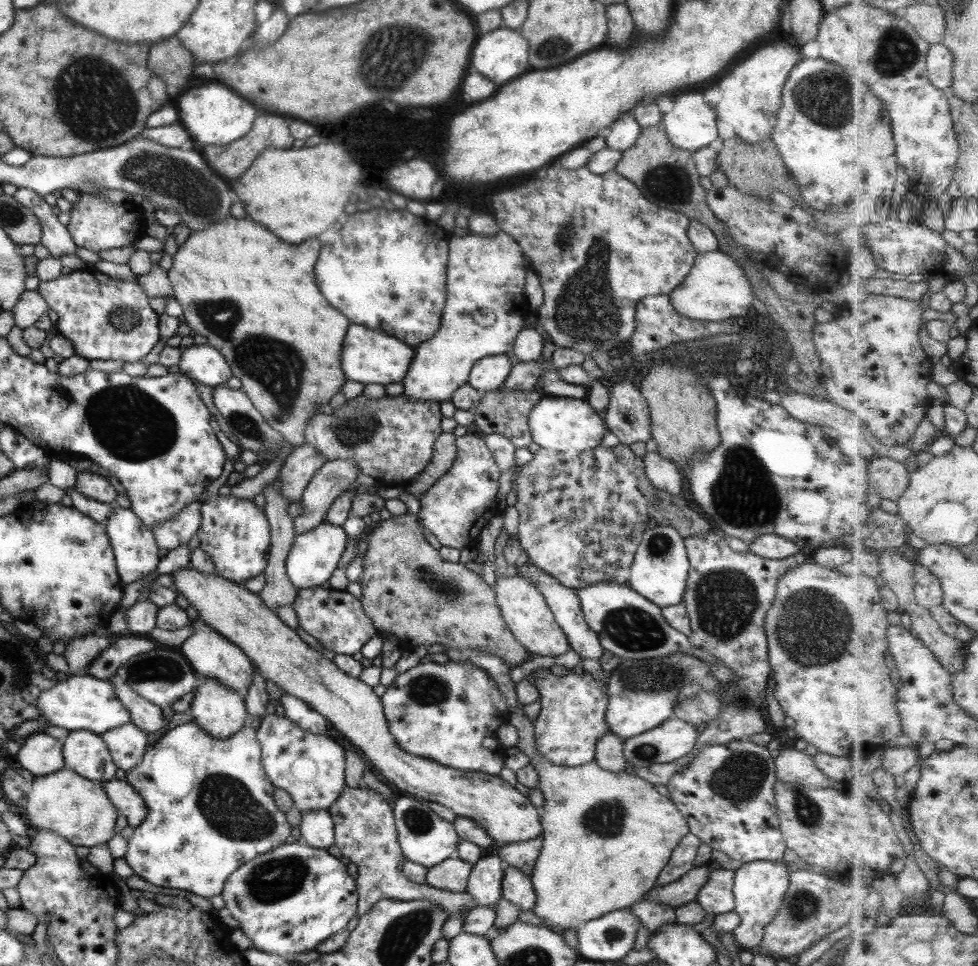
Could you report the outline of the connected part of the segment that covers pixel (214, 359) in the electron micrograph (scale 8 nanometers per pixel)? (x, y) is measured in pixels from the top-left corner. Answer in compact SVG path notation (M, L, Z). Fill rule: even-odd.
M206 343L180 349L177 368L187 379L215 387L232 376L225 359Z

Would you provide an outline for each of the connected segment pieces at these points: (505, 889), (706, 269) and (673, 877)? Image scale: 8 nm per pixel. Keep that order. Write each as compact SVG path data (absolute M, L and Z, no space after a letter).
M506 866L501 879L502 897L521 910L532 911L536 896L530 878L512 866Z
M720 250L696 253L687 276L668 294L675 313L697 321L719 322L743 317L753 295L749 281L739 265Z
M687 833L680 838L680 841L673 847L667 864L661 869L656 878L654 888L659 888L665 884L676 881L683 876L693 866L693 858L700 844L700 840Z

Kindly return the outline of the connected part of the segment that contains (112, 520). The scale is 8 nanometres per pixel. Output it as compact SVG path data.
M112 504L110 513L104 520L105 532L111 545L116 573L120 578L123 586L130 582L139 580L149 572L155 569L159 556L157 555L157 545L153 538L152 532L132 513L131 509L119 507Z

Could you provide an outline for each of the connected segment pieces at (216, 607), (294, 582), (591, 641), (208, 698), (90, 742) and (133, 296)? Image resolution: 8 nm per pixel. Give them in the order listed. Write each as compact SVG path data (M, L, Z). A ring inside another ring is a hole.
M188 564L176 571L171 572L173 577L173 586L187 599L188 604L192 605L198 612L199 619L204 623L207 623L216 633L222 634L227 642L231 642L231 644L235 644L235 646L239 647L239 650L247 656L247 659L253 665L254 670L259 672L259 676L261 676L265 680L271 681L275 686L279 687L283 693L291 695L293 698L297 698L302 700L313 710L317 712L320 716L325 718L326 722L329 726L335 729L340 734L343 734L345 740L348 740L350 744L352 744L355 750L361 750L361 754L367 758L367 762L373 766L385 780L389 783L392 783L397 790L407 792L407 794L411 794L412 797L417 799L425 799L429 800L429 802L436 802L437 804L441 804L445 808L450 808L457 817L465 817L470 818L473 822L476 822L480 827L483 827L483 830L491 837L494 842L500 843L501 845L507 843L516 843L526 840L531 840L531 838L535 838L539 836L542 832L542 828L540 827L540 815L537 809L529 802L529 799L523 794L520 794L515 788L512 788L507 782L504 782L497 775L490 775L485 773L476 773L473 771L464 771L464 770L455 770L449 768L448 766L441 766L436 762L431 760L427 760L426 758L419 758L414 754L407 754L403 752L394 742L393 737L387 731L387 721L385 721L385 715L383 715L383 708L381 705L381 699L377 697L371 690L369 686L366 686L363 682L360 682L358 678L350 678L347 674L344 674L341 670L338 670L335 664L332 664L331 657L325 656L322 652L316 652L311 647L307 646L305 642L299 639L299 636L295 633L295 630L291 630L286 624L283 624L279 617L270 609L264 605L264 602L252 592L245 590L245 587L242 585L235 584L225 578L221 578L216 574L201 574L197 570L193 570Z
M324 523L294 535L293 542L285 557L284 569L290 584L296 589L326 587L327 579L336 567L337 560L345 548L345 531L340 526Z
M523 563L516 567L516 574L523 578L529 578L531 584L538 589L539 594L545 599L548 609L552 612L554 621L566 636L569 647L579 656L580 660L599 659L603 648L599 643L597 635L587 626L582 610L579 606L579 597L576 589L570 589L563 586L556 578L553 578L545 571L538 569L533 563Z
M211 678L199 682L190 703L192 723L216 739L235 734L249 719L244 699Z
M87 730L69 731L62 741L64 766L89 781L115 779L116 766L98 734Z
M85 268L55 280L39 281L35 291L47 308L57 313L57 334L69 340L79 358L135 362L159 340L158 315L149 307L149 298L136 281L119 280Z

